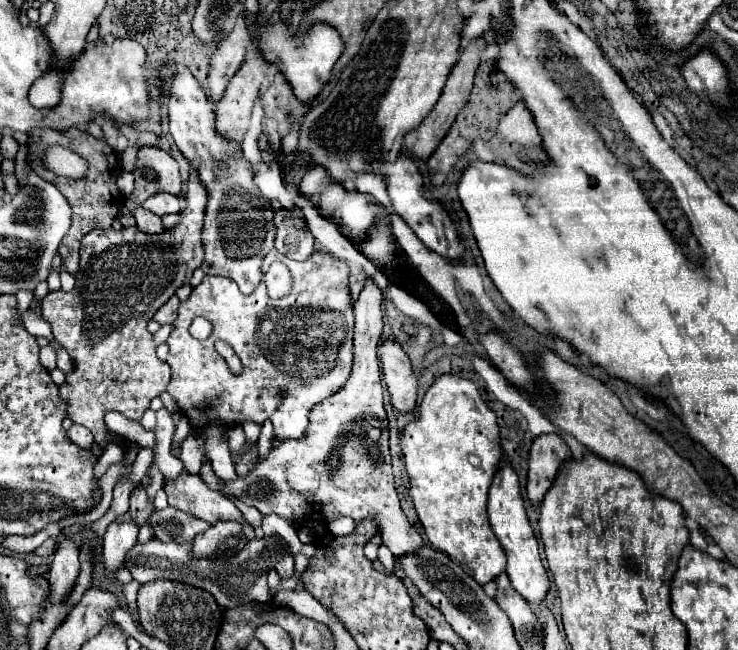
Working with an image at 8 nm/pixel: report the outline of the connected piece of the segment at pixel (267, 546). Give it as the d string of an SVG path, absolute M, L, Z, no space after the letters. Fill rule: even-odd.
M280 518L280 540L278 542L268 542L268 540L250 540L230 562L224 570L216 570L216 568L208 568L208 560L194 560L190 556L190 544L166 544L160 540L150 540L146 544L136 544L130 554L126 556L126 566L132 574L134 580L138 580L140 584L146 582L154 582L160 578L166 580L176 580L176 582L184 582L184 584L192 584L198 588L208 590L210 594L214 594L214 598L220 602L222 608L226 606L240 606L242 602L250 602L250 600L258 600L258 602L270 602L272 594L270 588L266 584L266 574L270 568L276 566L278 560L286 558L286 556L296 556L296 554L304 554L308 558L316 556L320 550L316 544L302 544L298 540L298 528L290 526L290 522L286 522L284 518Z

